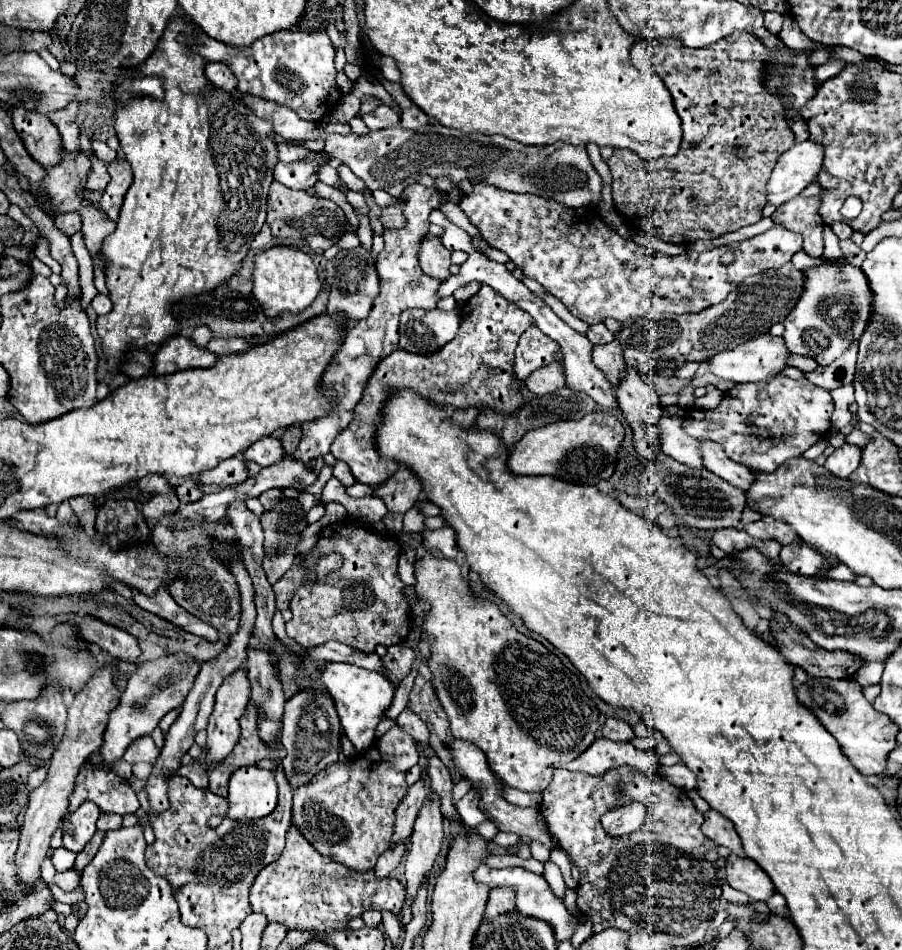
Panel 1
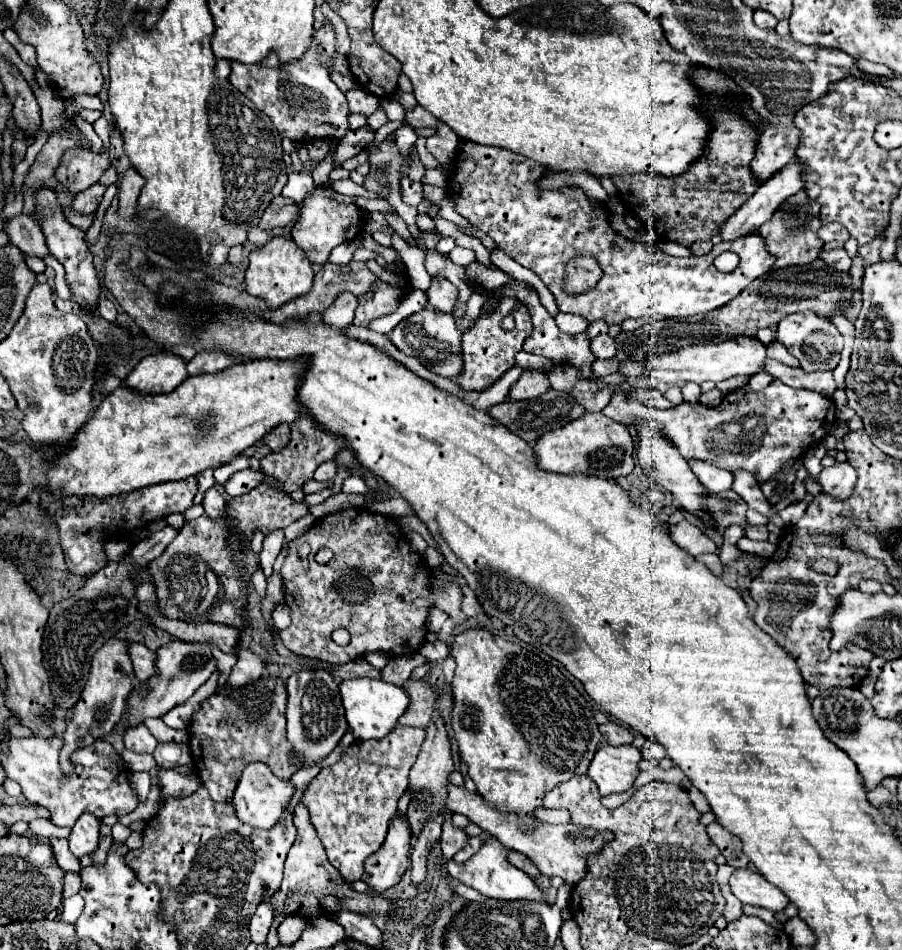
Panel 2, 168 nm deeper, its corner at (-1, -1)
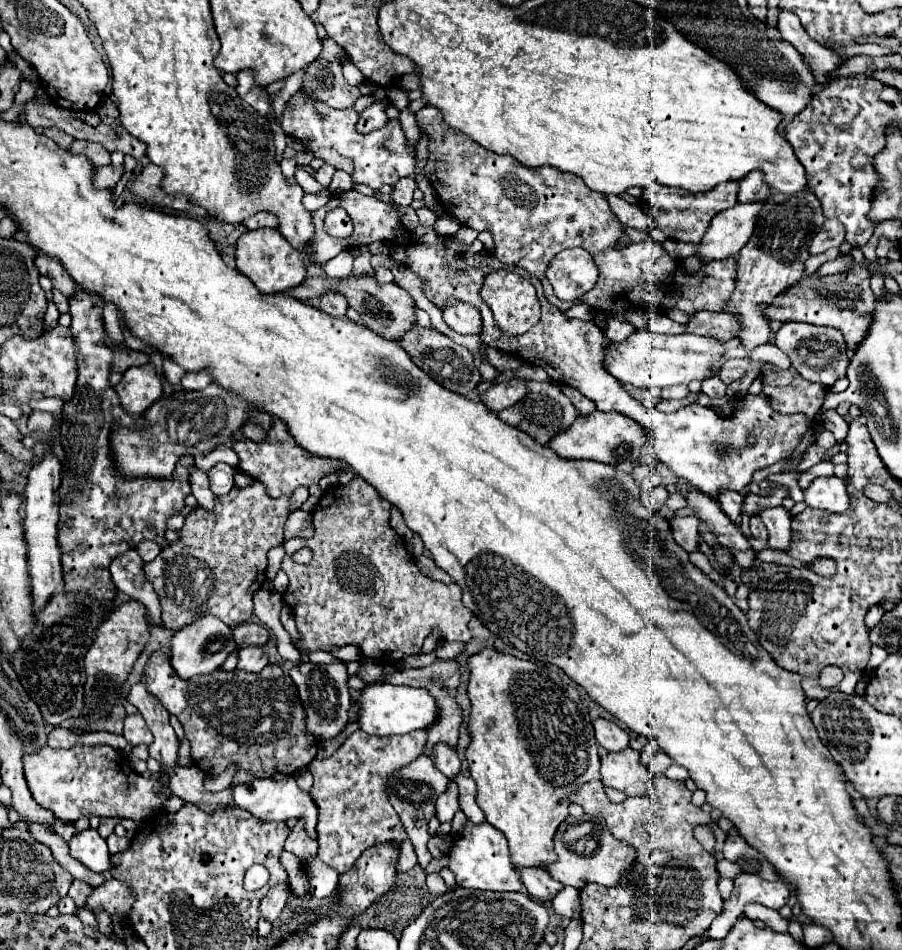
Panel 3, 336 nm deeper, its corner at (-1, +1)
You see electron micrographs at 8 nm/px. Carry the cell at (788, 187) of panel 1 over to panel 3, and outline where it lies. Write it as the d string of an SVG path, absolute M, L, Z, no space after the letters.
M764 202L736 204L734 208L716 214L696 254L702 256L704 262L736 256L744 242L748 242L748 238L752 236L756 216L762 210L762 206Z

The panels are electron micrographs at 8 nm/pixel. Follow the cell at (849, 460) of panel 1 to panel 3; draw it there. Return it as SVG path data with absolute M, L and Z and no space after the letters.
M838 476L816 478L804 494L806 494L806 504L810 508L822 508L840 514L850 506L848 484Z

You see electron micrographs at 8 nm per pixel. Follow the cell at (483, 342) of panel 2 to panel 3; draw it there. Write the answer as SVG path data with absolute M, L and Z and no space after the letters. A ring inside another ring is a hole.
M503 269L490 273L484 278L481 296L488 304L496 320L496 326L502 334L520 336L528 332L540 320L540 302L536 298L534 286L526 278ZM514 312L514 314L512 314Z

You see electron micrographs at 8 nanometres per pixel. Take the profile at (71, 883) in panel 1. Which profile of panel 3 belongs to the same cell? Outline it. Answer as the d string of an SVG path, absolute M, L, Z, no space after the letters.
M74 880L72 886L70 886L68 896L76 902L76 906L84 906L84 898L88 898L90 892L92 892L92 886L88 886L88 884L82 882L82 880Z

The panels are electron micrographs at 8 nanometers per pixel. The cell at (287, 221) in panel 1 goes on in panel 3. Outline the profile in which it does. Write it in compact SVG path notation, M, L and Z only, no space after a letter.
M258 212L252 218L248 218L244 222L244 226L248 226L248 230L256 230L256 228L276 228L278 226L278 218L268 214L268 212Z

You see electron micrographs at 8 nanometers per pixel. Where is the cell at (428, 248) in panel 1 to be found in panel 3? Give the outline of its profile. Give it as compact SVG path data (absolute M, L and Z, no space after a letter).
M454 302L450 306L444 306L442 312L446 324L458 334L480 334L482 318L476 306L470 306L468 302Z

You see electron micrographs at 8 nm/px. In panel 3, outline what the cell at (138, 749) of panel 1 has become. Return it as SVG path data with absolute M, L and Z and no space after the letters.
M134 714L134 716L128 716L124 720L124 738L132 744L132 746L138 746L138 744L152 744L152 732L148 730L144 718L140 714Z

